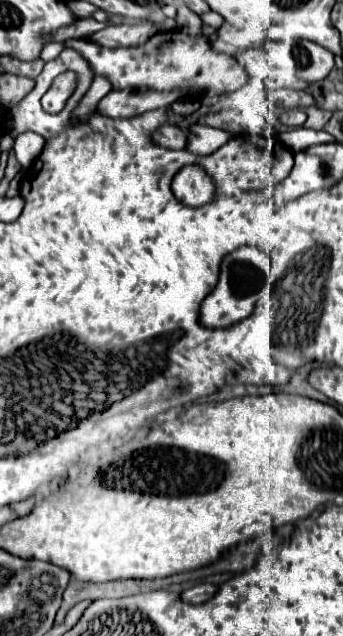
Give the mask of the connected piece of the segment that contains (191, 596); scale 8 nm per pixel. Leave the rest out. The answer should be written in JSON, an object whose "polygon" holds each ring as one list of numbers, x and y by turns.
{"polygon":[[199,583,187,591,183,591,179,595,181,601,185,603,191,603,191,605,199,605,199,603,205,603,207,599,213,597,213,593,217,591,217,585,211,585,211,583]]}

